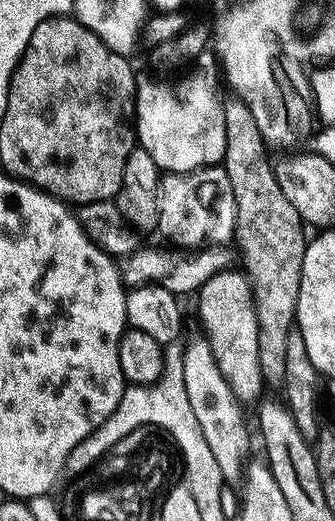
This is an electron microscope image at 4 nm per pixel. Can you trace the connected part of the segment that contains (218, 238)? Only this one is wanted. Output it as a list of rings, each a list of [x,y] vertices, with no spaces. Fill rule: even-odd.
[[[222,165],[202,166],[199,170],[190,170],[180,174],[164,173],[159,180],[159,229],[160,235],[168,238],[168,243],[179,248],[203,248],[208,244],[227,244],[232,241],[235,232],[235,201],[233,200],[233,184],[229,184],[229,176],[223,171]]]

